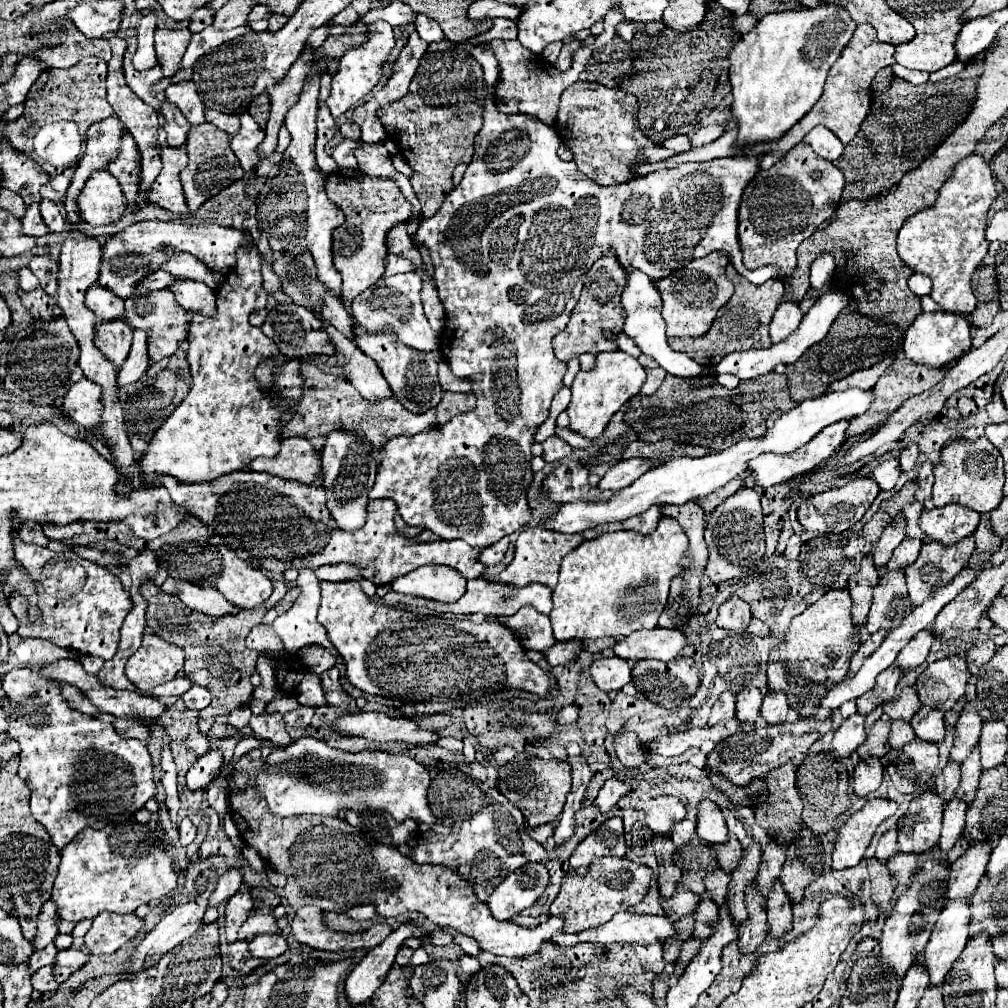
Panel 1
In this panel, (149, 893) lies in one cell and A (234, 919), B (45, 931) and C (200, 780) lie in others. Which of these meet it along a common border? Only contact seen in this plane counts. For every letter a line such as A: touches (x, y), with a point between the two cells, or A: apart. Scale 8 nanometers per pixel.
A: apart
B: touches (55, 906)
C: apart

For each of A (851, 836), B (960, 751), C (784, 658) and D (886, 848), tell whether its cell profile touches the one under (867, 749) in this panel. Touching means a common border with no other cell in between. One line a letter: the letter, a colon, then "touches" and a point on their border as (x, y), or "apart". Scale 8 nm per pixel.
A: apart
B: apart
C: apart
D: apart

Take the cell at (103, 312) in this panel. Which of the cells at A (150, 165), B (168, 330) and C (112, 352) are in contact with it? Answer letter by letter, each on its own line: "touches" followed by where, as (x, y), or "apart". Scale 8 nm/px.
A: apart
B: touches (124, 308)
C: touches (110, 319)

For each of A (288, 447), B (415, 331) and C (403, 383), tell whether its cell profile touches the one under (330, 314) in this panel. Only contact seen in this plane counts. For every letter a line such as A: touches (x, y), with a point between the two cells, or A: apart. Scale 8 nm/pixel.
A: apart
B: touches (351, 316)
C: touches (354, 332)

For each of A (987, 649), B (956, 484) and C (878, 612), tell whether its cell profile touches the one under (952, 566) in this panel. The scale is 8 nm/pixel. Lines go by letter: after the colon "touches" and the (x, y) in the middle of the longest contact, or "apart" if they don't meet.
A: apart
B: apart
C: touches (906, 589)

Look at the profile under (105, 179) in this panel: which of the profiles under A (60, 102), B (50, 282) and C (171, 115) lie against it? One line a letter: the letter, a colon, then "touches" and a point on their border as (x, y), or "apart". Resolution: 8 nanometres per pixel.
A: apart
B: apart
C: apart

